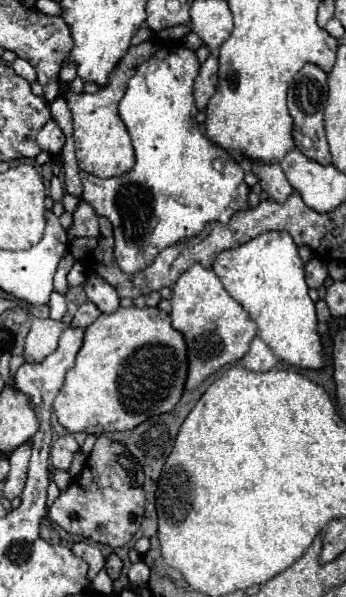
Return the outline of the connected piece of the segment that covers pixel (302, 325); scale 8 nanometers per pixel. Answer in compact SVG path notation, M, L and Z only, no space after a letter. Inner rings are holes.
M265 231L235 249L221 251L211 269L227 293L239 301L257 323L255 337L261 337L279 359L303 369L323 367L315 305L307 295L305 263L287 231Z

